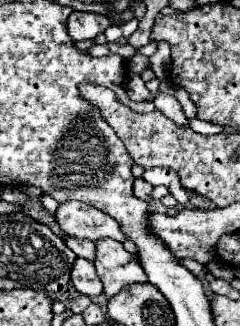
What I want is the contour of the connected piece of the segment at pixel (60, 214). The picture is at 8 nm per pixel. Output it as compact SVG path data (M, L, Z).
M67 200L59 204L55 220L59 222L59 228L65 234L75 238L89 238L93 242L97 238L113 238L119 242L127 240L127 234L121 230L119 222L85 202Z

